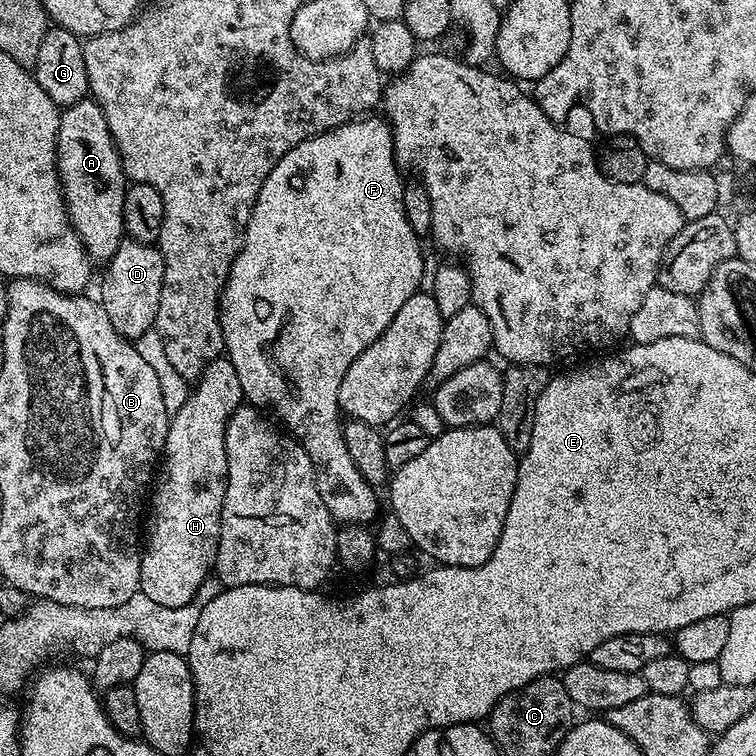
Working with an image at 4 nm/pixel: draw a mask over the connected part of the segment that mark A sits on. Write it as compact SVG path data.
M85 98L67 105L61 111L56 135L56 169L60 189L64 192L64 204L68 208L68 220L84 243L88 259L107 262L126 239L126 177L116 143L110 128L106 126L106 114L102 114L102 106L98 106L95 100Z

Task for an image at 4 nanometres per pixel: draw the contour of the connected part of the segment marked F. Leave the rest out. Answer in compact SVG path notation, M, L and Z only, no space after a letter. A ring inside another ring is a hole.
M368 114L350 121L349 124L340 124L337 128L329 128L327 132L306 138L306 142L298 142L298 146L291 148L278 162L278 166L270 170L266 182L262 182L262 190L258 190L250 222L244 231L244 241L230 266L228 281L220 296L220 329L224 335L224 352L238 373L238 382L242 382L244 400L249 405L267 410L295 439L300 441L302 450L306 450L313 468L316 469L318 494L322 494L322 502L326 502L326 510L331 514L333 521L341 525L371 525L381 509L379 510L380 504L376 501L377 489L368 484L366 478L362 478L358 466L354 466L354 458L350 458L350 450L344 441L338 386L342 386L342 378L346 378L346 370L350 370L354 358L358 358L358 354L362 354L362 350L373 344L382 334L382 330L386 330L386 326L394 322L394 314L398 314L398 310L402 310L402 305L406 303L406 298L413 296L421 287L420 279L424 276L424 256L420 253L422 240L410 228L403 212L405 181L400 180L402 172L396 163L392 129L387 119L377 116Z

